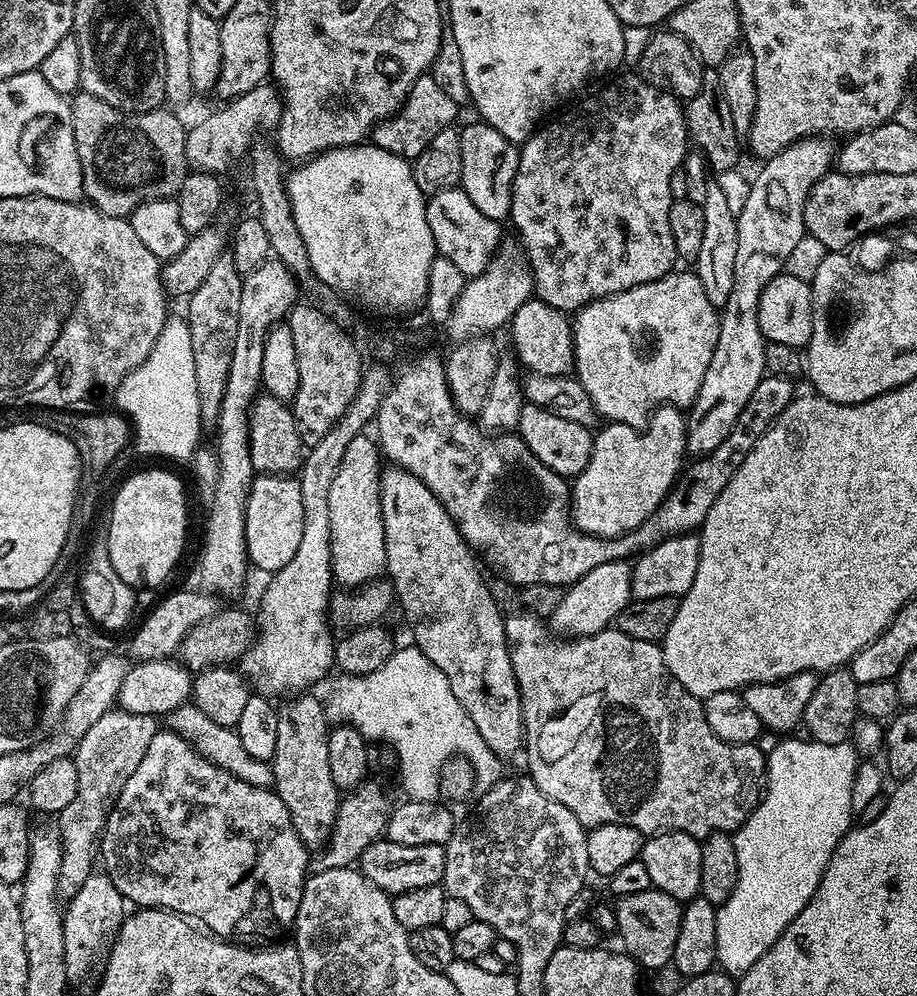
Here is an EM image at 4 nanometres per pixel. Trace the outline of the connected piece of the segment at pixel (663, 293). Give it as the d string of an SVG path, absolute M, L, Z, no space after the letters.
M673 270L654 282L590 302L575 313L572 320L574 375L605 421L643 429L649 416L665 405L691 409L698 398L702 378L706 378L714 346L718 346L719 329L720 312L706 298L706 290L702 290L695 271Z

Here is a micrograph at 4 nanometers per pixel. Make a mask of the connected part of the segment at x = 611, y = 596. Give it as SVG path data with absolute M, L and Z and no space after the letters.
M628 560L602 562L602 566L594 566L590 574L578 578L578 582L567 585L558 610L554 610L550 618L551 631L561 632L564 635L561 637L564 638L592 636L595 632L609 627L615 621L616 615L632 599L632 564Z

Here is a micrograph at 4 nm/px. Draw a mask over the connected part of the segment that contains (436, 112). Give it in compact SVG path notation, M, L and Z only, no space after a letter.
M430 74L422 75L418 78L418 82L414 82L414 86L399 112L388 120L381 120L372 129L371 143L390 154L401 156L404 160L415 161L416 156L422 154L422 150L426 150L426 146L430 146L430 141L436 135L442 134L442 130L451 128L457 123L455 121L456 112L458 112L458 106L454 102L454 98L449 98L442 91L442 86L438 86L438 82L434 82L434 78Z

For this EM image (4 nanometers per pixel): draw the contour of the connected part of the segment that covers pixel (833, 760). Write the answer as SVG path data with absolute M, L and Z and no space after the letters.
M792 738L781 739L784 741L773 752L769 751L767 753L764 795L761 796L756 809L750 814L750 818L746 818L746 822L741 828L737 828L732 836L734 850L738 854L738 886L734 886L734 894L730 894L728 901L719 905L716 909L716 921L718 922L716 959L719 967L733 978L739 978L745 972L748 972L750 966L754 966L754 962L758 962L758 958L762 958L762 954L766 954L766 950L770 950L770 946L774 946L774 942L778 942L778 938L784 933L786 926L790 926L790 922L794 922L794 918L798 918L798 914L802 914L806 902L810 902L810 898L814 898L814 890L820 889L822 874L827 872L830 858L833 856L834 850L841 847L840 839L848 833L848 829L853 827L854 824L850 790L858 771L858 765L856 765L858 751L855 745L852 742L823 744L811 738L803 738L804 740L788 739Z

